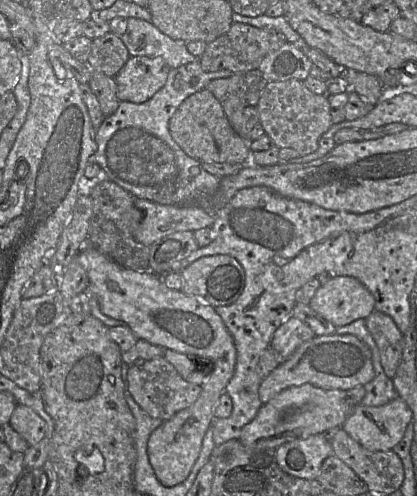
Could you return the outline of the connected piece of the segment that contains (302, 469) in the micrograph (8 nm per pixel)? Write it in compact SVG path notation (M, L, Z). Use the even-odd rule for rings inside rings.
M316 434L285 443L275 452L281 470L294 477L315 480L323 461L333 455L333 448L325 434Z

